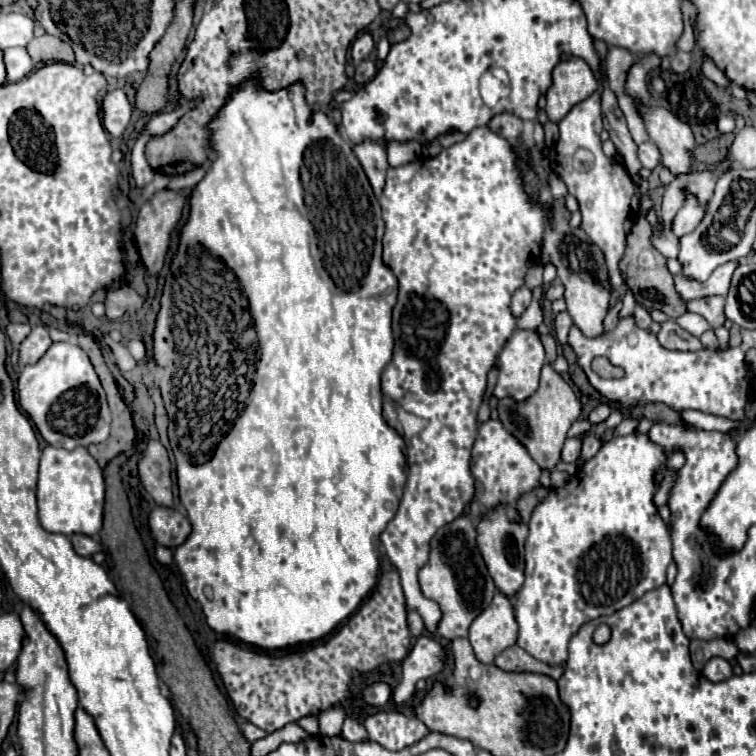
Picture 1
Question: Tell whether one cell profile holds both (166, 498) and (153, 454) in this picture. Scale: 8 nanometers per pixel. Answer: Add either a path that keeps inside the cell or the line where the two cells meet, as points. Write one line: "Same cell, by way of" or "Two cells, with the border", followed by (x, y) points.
Same cell, by way of (150, 476)

